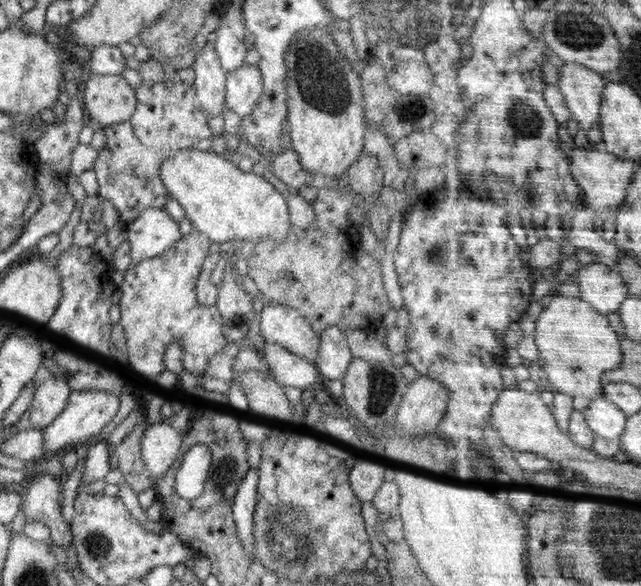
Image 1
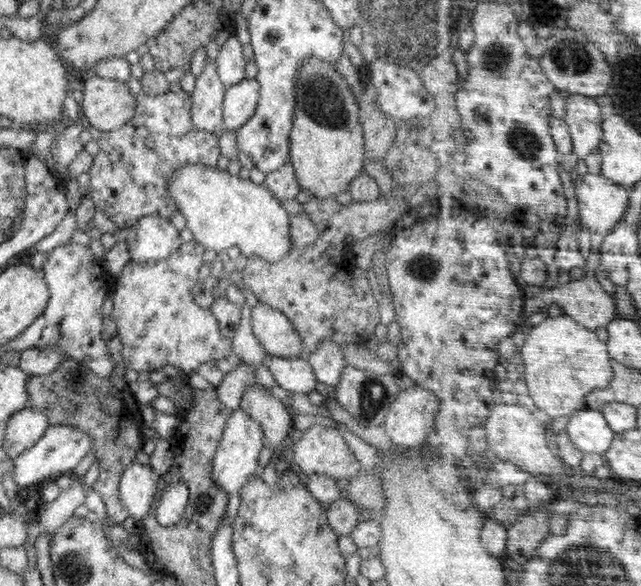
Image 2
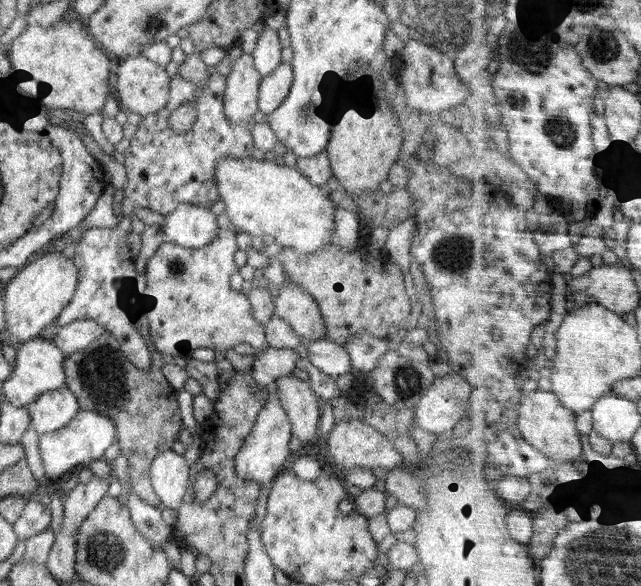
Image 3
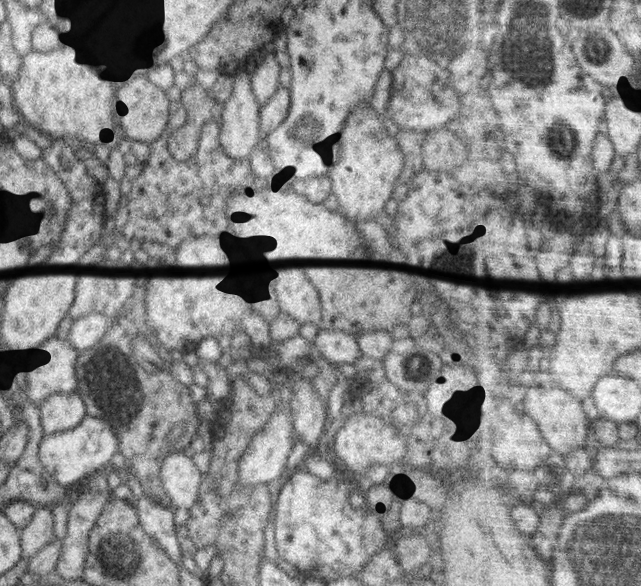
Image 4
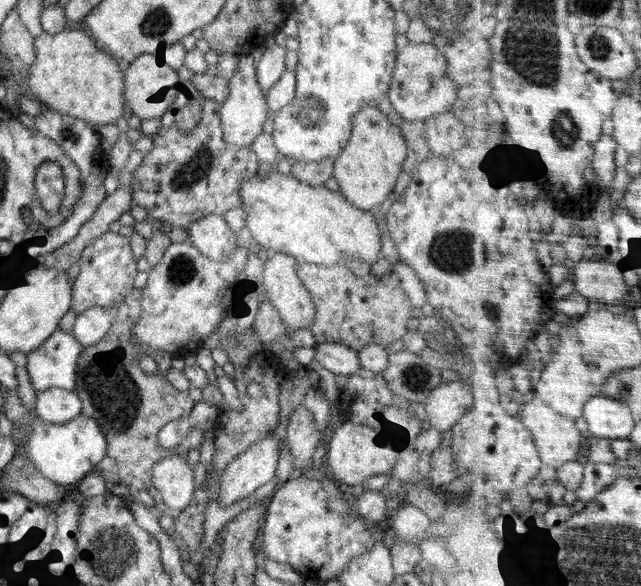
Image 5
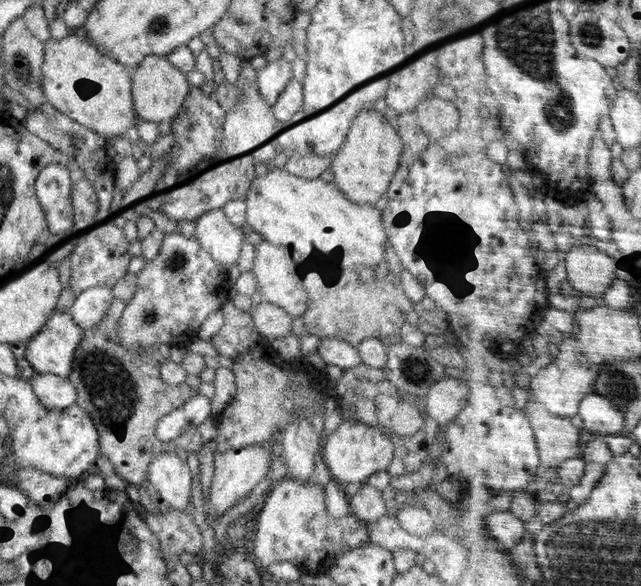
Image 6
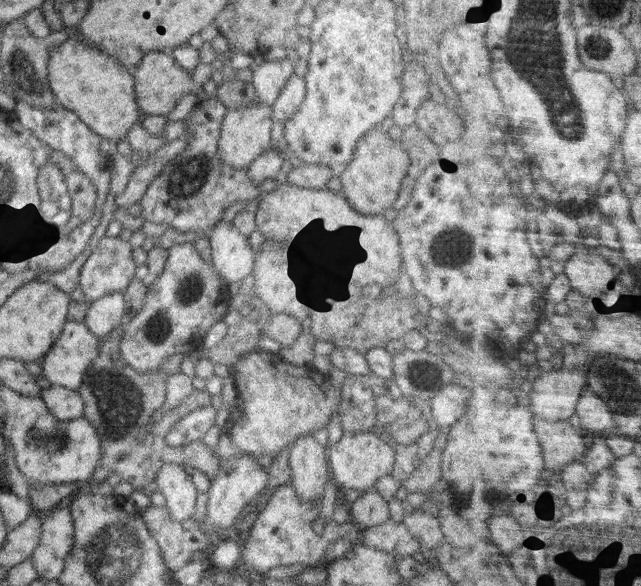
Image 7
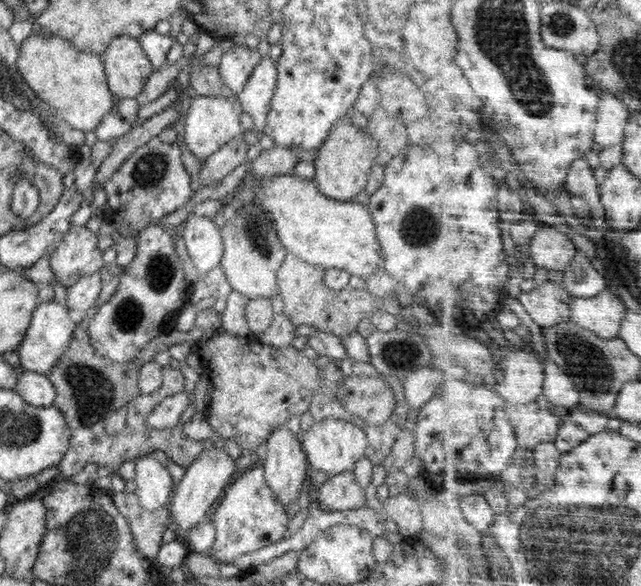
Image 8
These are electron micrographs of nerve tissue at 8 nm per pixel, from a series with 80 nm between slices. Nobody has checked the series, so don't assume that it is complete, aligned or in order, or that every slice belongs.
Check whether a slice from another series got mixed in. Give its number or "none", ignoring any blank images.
none

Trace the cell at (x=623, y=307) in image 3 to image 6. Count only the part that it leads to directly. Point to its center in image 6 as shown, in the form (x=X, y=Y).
(x=590, y=271)

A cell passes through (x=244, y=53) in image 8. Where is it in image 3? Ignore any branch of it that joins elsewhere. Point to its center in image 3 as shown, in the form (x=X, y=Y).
(x=267, y=56)

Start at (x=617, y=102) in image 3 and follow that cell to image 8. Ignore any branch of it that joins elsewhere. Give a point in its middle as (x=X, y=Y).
(x=614, y=116)

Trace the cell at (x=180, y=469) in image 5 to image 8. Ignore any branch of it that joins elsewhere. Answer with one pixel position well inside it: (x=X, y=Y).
(x=154, y=483)

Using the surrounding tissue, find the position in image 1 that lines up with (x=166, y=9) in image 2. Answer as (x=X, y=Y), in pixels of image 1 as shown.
(x=167, y=0)

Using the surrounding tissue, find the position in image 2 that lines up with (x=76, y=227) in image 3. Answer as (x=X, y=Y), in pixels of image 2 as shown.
(x=44, y=246)

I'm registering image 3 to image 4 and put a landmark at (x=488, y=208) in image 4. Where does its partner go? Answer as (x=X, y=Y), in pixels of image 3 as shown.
(x=488, y=195)

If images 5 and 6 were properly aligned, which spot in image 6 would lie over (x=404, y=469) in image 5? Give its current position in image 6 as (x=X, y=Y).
(x=402, y=465)

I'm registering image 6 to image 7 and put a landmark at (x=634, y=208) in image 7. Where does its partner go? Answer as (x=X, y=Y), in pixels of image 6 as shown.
(x=628, y=197)

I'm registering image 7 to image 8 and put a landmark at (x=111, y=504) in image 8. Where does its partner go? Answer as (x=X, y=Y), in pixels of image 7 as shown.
(x=138, y=518)

